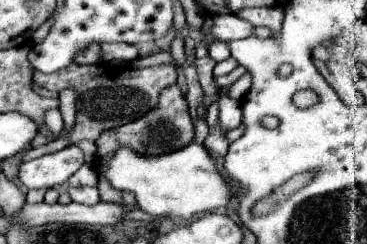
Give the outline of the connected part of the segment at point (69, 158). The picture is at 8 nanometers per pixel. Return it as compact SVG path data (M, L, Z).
M68 145L62 151L42 155L38 159L20 165L18 179L28 189L48 189L68 181L84 165L84 153L76 145Z

